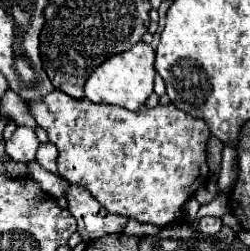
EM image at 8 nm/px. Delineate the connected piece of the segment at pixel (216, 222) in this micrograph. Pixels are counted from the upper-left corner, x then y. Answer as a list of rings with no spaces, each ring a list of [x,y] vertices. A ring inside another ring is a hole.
[[[204,217],[200,221],[200,231],[206,235],[216,235],[222,229],[222,221],[216,217]]]

